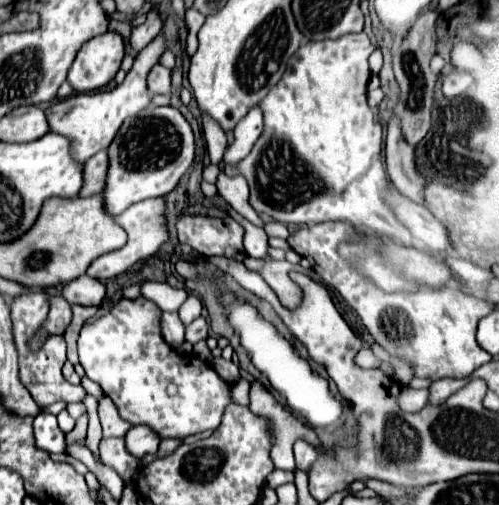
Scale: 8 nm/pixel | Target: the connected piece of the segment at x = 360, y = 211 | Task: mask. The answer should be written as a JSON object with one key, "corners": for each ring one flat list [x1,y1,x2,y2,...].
{"corners":[[365,32,347,34,337,40,307,42,287,62,283,80,259,102,265,112,265,130,251,150,251,156,239,164,239,174,247,178,251,188,249,204,257,214,267,214,277,222,319,224,327,220,345,220,357,228,365,228,379,238,389,238,401,246,415,246,413,234,399,222,395,210,385,200,389,176,383,160,383,128,375,122,367,106,367,82,371,76,367,58,375,46]]}

